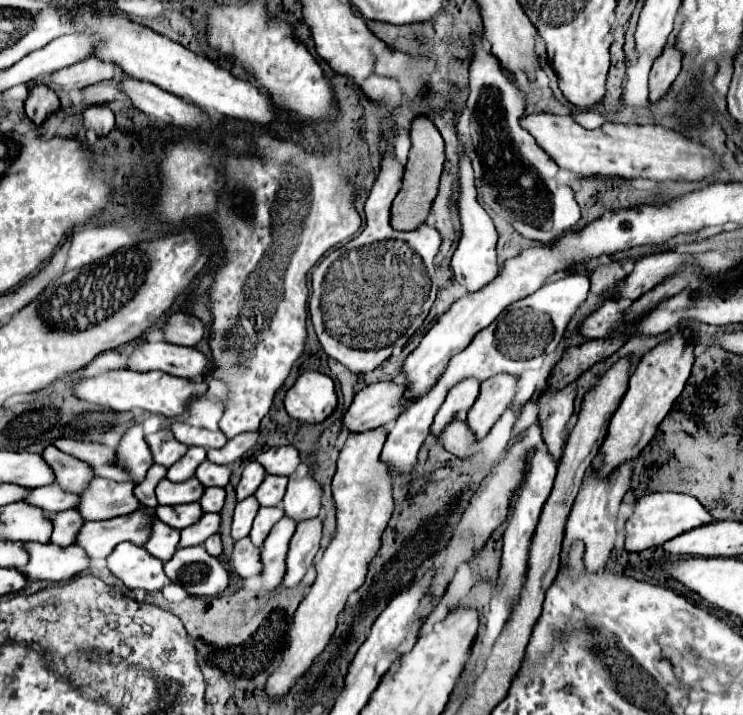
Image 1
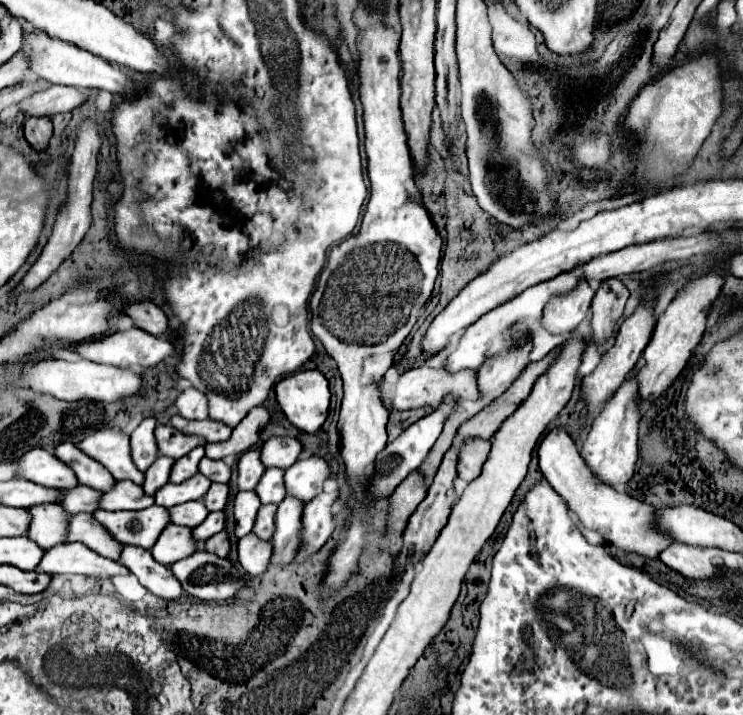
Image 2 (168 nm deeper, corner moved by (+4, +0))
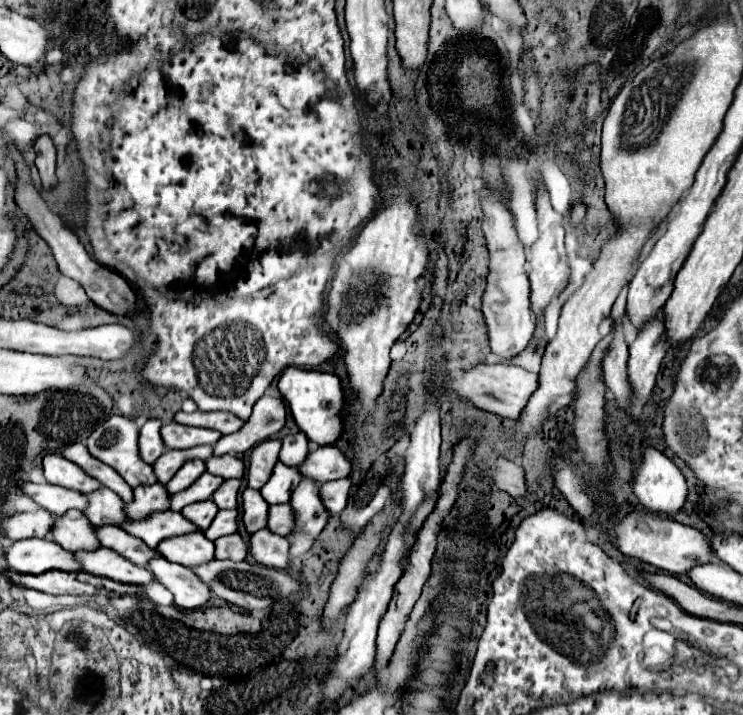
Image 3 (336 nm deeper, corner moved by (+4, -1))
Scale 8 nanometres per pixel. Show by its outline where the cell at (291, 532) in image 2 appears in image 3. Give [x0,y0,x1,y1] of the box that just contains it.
[290,480,330,538]

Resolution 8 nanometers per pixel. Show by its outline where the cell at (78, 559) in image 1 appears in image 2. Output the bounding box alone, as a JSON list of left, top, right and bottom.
[36,543,128,579]

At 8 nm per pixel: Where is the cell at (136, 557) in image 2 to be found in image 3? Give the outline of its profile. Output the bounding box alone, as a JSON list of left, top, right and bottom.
[148,558,212,610]

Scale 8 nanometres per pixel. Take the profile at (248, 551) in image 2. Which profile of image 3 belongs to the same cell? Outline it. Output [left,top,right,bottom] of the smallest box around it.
[250,528,290,568]

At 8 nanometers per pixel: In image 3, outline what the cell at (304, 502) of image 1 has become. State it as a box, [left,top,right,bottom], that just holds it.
[298,446,352,484]

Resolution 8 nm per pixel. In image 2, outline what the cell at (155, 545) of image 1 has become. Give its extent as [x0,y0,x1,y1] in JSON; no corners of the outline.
[150,523,196,565]

